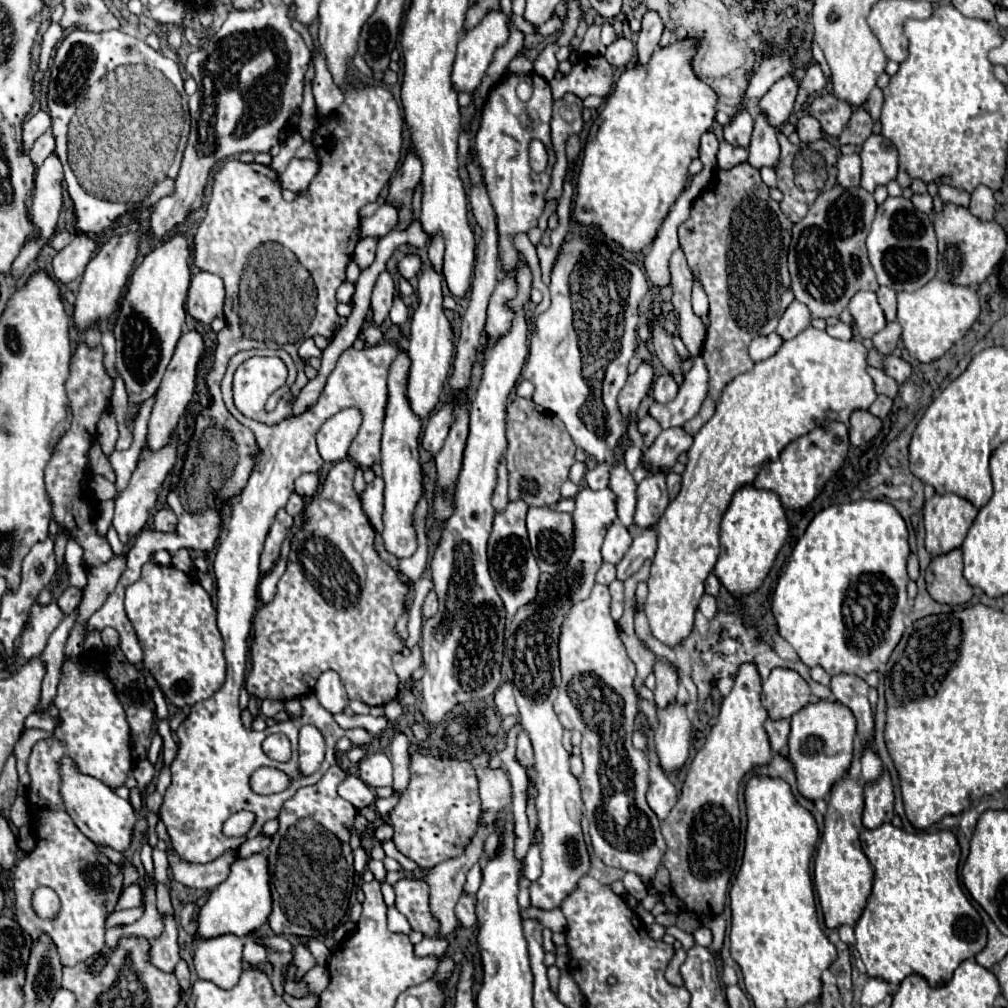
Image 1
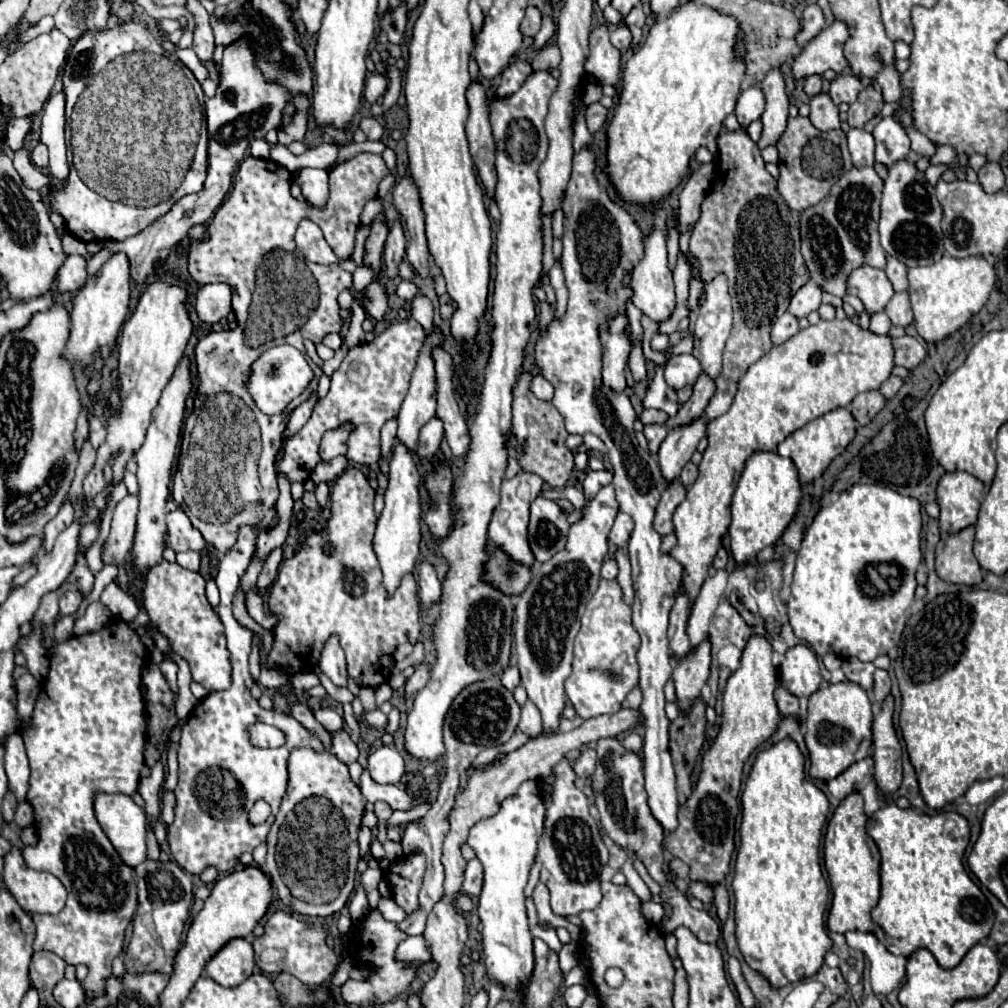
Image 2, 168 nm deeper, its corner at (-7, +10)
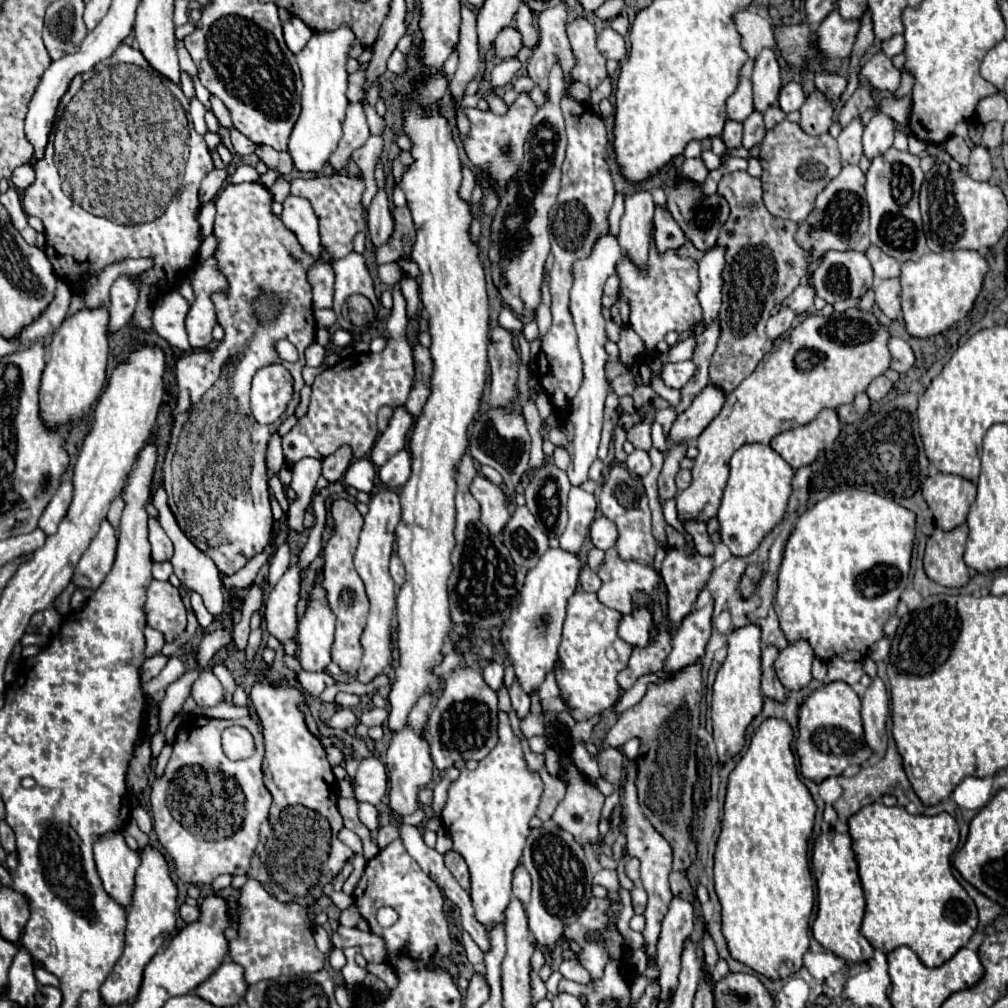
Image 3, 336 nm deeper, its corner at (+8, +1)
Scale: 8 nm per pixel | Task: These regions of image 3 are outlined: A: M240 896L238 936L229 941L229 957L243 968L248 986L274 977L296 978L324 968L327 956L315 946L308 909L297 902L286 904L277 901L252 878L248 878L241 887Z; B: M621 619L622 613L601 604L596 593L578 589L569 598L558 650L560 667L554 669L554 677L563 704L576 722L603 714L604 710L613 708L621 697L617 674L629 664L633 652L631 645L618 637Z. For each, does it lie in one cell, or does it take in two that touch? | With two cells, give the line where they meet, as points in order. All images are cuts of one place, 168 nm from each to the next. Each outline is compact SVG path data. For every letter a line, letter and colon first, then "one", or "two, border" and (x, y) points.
A: one
B: one

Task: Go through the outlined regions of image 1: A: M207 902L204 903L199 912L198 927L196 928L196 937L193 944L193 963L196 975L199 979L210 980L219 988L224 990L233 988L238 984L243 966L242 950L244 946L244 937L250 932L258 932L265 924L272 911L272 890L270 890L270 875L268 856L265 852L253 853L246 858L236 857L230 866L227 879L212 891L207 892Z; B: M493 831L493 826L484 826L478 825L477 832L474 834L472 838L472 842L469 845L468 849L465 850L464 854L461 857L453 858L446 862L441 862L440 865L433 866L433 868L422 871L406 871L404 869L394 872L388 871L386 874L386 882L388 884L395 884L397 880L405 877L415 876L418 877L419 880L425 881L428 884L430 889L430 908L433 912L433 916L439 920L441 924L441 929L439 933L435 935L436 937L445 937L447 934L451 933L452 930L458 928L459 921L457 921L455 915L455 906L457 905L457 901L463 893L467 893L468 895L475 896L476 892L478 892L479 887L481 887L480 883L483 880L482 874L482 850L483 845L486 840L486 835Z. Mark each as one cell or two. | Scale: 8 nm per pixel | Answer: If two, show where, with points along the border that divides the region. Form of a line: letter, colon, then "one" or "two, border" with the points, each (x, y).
A: two, border (196, 935), (210, 937), (223, 933), (232, 933), (243, 939)
B: two, border (480, 861), (478, 860), (466, 873), (462, 887), (464, 892)

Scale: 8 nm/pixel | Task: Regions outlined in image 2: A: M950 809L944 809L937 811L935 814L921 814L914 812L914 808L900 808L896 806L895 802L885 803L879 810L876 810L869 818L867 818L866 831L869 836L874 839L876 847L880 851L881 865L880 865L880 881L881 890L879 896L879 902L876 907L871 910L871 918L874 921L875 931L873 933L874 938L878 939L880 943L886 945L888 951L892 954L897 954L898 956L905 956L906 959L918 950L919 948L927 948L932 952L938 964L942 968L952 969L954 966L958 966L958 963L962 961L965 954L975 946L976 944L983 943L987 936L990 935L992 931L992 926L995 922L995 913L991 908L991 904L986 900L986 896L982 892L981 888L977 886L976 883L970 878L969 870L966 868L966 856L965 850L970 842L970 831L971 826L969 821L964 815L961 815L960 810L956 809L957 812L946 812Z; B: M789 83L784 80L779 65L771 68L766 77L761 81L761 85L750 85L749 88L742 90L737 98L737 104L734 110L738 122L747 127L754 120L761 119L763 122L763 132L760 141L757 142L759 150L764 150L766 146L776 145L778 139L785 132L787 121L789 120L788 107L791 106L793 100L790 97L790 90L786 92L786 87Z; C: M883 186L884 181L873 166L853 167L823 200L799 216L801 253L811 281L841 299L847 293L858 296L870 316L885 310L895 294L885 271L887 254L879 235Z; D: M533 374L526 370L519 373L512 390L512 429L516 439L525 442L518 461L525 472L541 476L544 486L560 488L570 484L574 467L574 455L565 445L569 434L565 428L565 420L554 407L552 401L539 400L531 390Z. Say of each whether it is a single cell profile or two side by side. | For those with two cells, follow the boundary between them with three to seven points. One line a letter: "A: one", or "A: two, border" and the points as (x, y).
A: one
B: two, border (760, 86), (765, 99), (761, 118)
C: two, border (884, 269), (868, 263), (861, 263), (854, 267), (845, 279), (845, 290), (847, 292)
D: one

